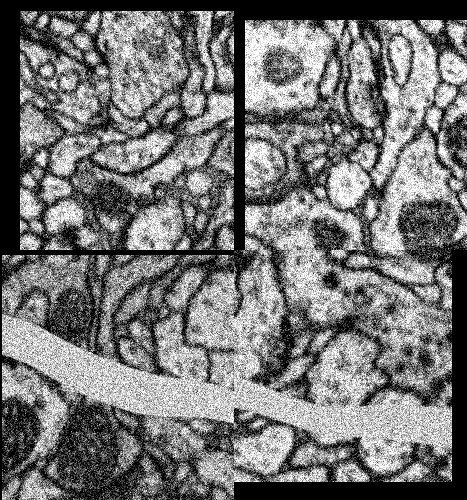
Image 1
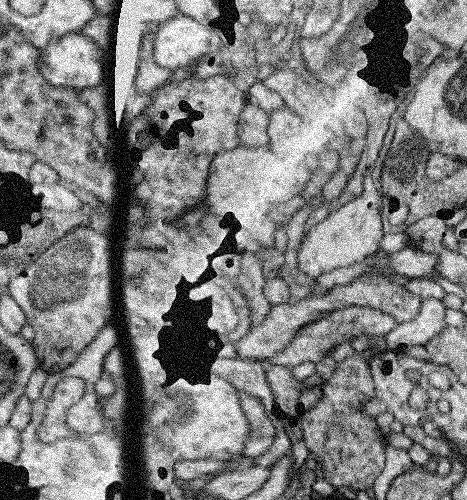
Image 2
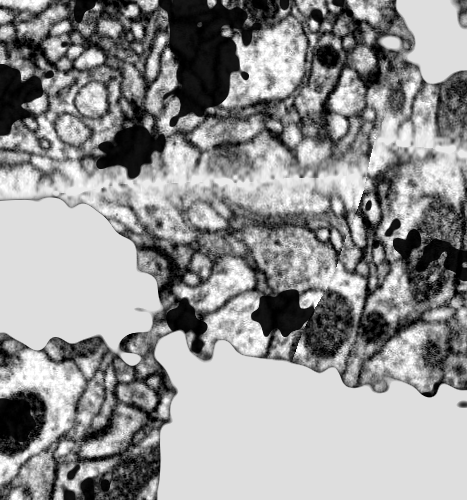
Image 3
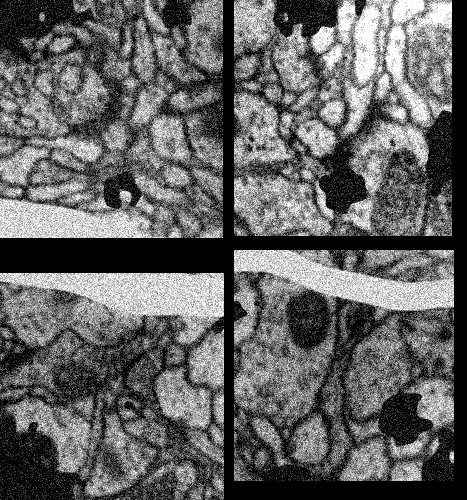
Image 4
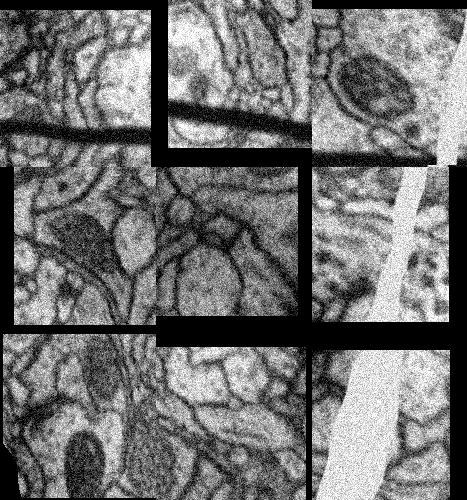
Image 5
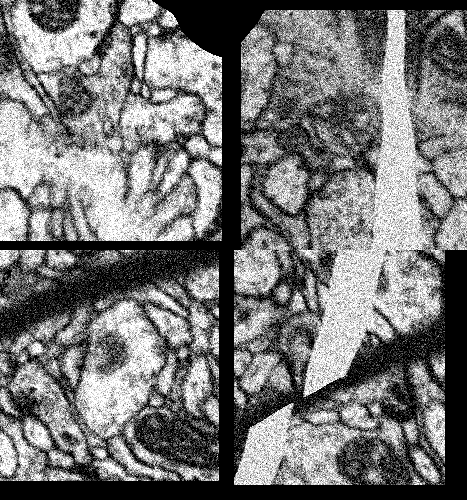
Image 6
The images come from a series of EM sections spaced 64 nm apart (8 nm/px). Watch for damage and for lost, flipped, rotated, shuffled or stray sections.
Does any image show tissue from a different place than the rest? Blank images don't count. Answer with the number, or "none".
none

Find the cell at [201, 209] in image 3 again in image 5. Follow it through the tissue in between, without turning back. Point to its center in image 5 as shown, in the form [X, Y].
[155, 174]

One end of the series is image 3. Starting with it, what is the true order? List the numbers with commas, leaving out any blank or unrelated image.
3, 4, 6, 2, 1, 5

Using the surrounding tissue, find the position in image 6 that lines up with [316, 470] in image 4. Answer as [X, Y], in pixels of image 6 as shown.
[260, 169]

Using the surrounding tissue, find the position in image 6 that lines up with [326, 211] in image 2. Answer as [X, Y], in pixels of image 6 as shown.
[87, 200]

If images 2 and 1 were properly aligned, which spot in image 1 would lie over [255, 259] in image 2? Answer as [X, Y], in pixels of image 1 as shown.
[227, 210]

